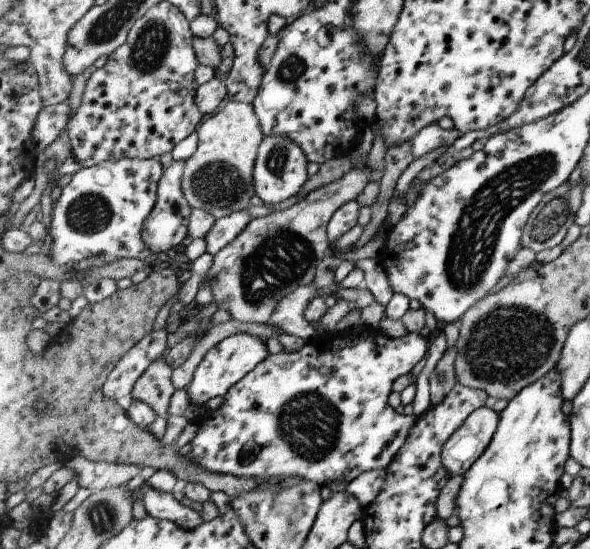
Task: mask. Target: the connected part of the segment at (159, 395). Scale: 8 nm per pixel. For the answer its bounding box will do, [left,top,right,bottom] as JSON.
[130,358,176,418]

